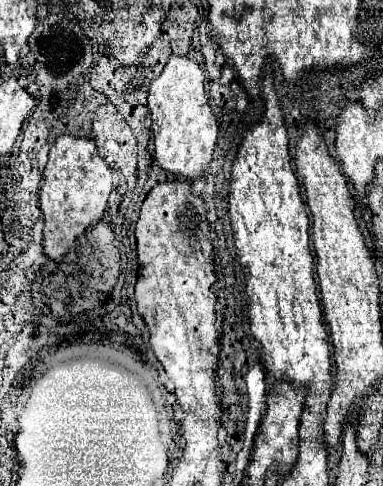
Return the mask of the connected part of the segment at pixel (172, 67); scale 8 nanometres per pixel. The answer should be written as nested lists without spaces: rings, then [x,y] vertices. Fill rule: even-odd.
[[[172,54],[162,74],[150,86],[148,108],[152,114],[155,162],[164,170],[180,174],[190,182],[202,178],[212,160],[218,122],[204,92],[204,72],[200,70],[200,66],[190,58],[180,58]]]

